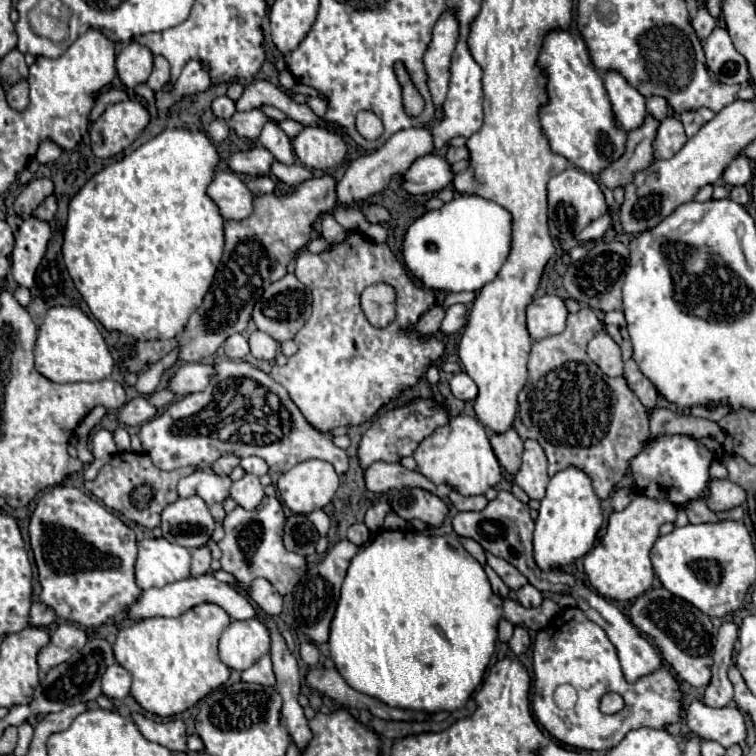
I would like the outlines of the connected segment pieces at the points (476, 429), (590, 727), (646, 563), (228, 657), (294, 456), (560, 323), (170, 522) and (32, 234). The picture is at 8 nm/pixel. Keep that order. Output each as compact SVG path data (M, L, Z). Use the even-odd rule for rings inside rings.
M469 415L451 417L447 425L437 427L433 435L425 437L417 447L417 465L429 481L435 485L447 483L461 495L481 495L489 487L495 487L503 477L503 469L491 449L485 427Z
M571 607L571 609L563 609L559 615L555 615L551 619L551 623L541 629L535 637L533 643L533 669L535 669L535 695L533 695L533 713L537 717L537 721L561 743L569 745L569 747L577 747L577 749L585 749L585 751L609 751L611 747L619 745L621 739L633 731L633 729L641 729L641 727L651 727L651 729L663 729L671 723L679 721L681 715L681 691L679 691L679 683L673 677L673 673L669 671L669 667L663 663L661 669L657 669L657 673L649 673L649 677L641 677L641 681L629 683L625 681L623 673L621 673L621 665L619 665L619 657L615 651L615 645L609 641L607 633L593 621L589 621L585 617L585 613L579 607ZM563 683L571 683L577 689L577 705L575 705L575 715L573 715L573 723L569 723L569 717L565 711L561 711L555 701L553 701L553 693L559 685ZM605 693L619 693L625 701L625 707L619 713L613 715L603 715L599 711L599 703L601 697Z
M637 495L629 507L609 517L609 527L601 543L585 555L585 573L593 589L611 601L633 601L645 593L655 579L651 565L651 547L659 537L659 527L667 521L675 521L677 507L665 501L655 501Z
M257 619L233 621L219 641L221 661L235 671L245 671L259 657L269 653L269 631Z
M219 361L215 363L217 375L213 377L211 385L195 395L187 395L181 401L173 403L163 415L157 415L155 419L147 421L141 431L141 443L143 449L153 459L155 467L163 471L173 471L185 465L197 465L199 469L209 469L215 459L221 455L257 455L267 461L269 469L273 473L285 473L297 461L307 459L321 459L335 467L339 475L343 475L349 467L347 453L339 449L333 443L333 437L329 433L317 431L313 425L305 421L297 405L291 401L287 391L271 379L271 375L263 373L261 369L255 369L253 365L245 361ZM229 377L249 377L251 383L259 383L257 387L269 389L269 393L279 397L279 411L271 411L271 407L259 397L253 395L229 395L229 385L243 383L245 379L231 379ZM185 415L185 417L175 417ZM253 421L253 423L251 423Z
M543 295L531 301L525 309L527 315L527 331L533 341L541 341L549 335L557 335L565 329L567 309L561 297Z
M193 495L187 499L177 499L163 509L161 529L167 541L193 549L205 545L211 539L215 521L205 501Z
M35 217L23 219L19 233L15 237L15 247L11 253L11 275L19 287L33 287L35 271L45 255L51 237L49 223Z

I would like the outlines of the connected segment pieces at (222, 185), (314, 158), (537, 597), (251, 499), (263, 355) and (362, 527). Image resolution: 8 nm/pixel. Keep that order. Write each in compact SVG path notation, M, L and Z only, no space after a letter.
M219 171L207 189L225 219L241 221L253 213L253 197L247 185L233 171Z
M305 127L293 141L295 157L315 171L327 171L341 165L347 153L343 137L329 127Z
M523 585L519 591L517 591L517 601L523 605L523 607L539 607L543 597L541 597L541 591L535 589L533 585Z
M245 475L243 479L235 481L231 487L231 497L243 507L243 509L255 509L263 499L263 487L255 475Z
M253 331L249 335L249 347L251 347L251 355L255 359L265 359L265 361L275 361L277 355L277 341L273 341L267 333L263 331Z
M355 523L355 525L351 525L351 527L347 529L347 539L349 539L351 543L355 543L355 545L363 545L369 537L371 537L371 531L367 529L365 523Z

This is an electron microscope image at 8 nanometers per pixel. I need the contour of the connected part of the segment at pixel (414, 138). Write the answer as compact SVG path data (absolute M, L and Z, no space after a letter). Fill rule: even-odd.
M411 127L405 131L395 133L381 149L377 149L375 153L369 155L361 155L355 161L351 161L351 165L347 167L343 179L337 183L337 199L341 205L353 205L357 201L363 201L379 191L383 191L389 183L389 179L395 173L405 173L409 169L409 165L423 157L429 155L433 151L433 135L431 135L431 127Z

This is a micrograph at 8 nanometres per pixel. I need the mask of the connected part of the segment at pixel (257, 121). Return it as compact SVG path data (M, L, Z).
M253 109L253 111L247 111L247 113L235 113L229 119L229 125L237 131L239 137L257 139L267 121L269 121L269 117L261 109Z

